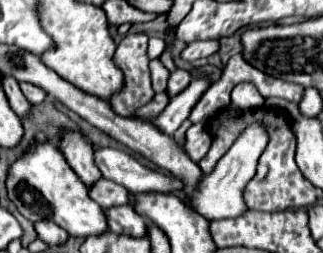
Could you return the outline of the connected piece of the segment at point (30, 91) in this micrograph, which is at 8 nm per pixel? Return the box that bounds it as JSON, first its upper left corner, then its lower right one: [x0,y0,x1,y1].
[20,82,46,104]

